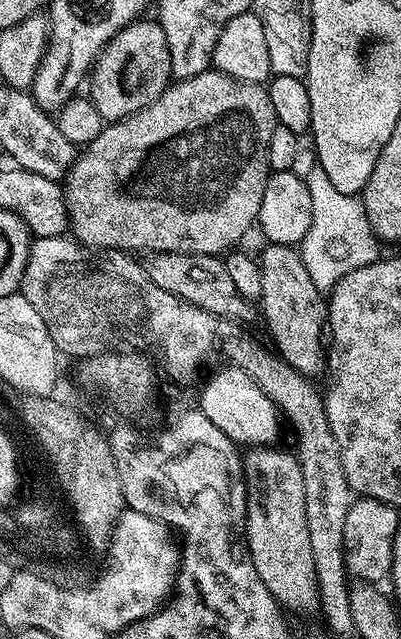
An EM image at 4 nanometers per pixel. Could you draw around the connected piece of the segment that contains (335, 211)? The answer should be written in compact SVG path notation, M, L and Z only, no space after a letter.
M317 165L311 167L310 172L305 172L304 178L308 193L312 193L314 216L308 233L302 238L300 254L304 261L304 269L308 269L308 277L312 277L316 289L320 289L323 293L329 293L345 275L373 263L375 259L379 258L378 246L380 245L376 234L370 230L370 222L361 200L357 196L340 193L340 189L336 189L336 185L332 185L332 181L328 181L328 173L324 173L322 167Z

